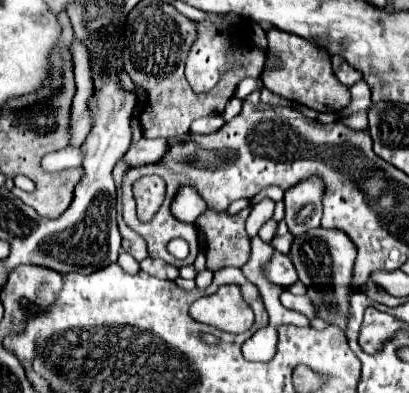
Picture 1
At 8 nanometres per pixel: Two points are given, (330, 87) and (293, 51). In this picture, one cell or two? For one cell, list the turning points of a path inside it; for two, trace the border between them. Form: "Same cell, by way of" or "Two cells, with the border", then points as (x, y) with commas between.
Same cell, by way of (326, 70)

